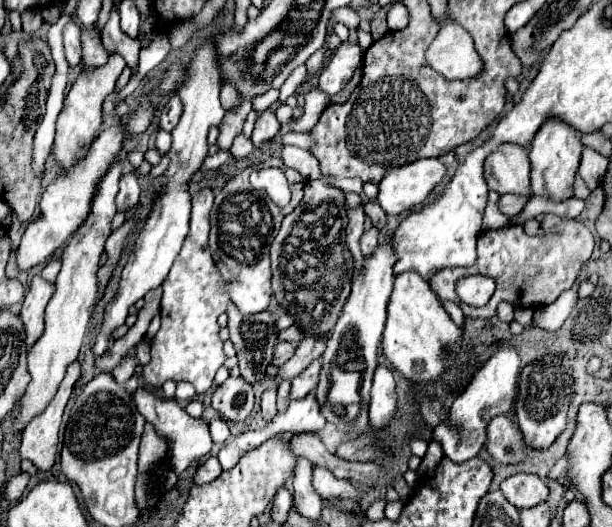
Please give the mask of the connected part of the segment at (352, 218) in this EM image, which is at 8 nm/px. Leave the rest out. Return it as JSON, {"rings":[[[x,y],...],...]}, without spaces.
{"rings":[[[356,207],[356,209],[348,209],[348,227],[346,227],[346,243],[348,243],[348,247],[350,247],[350,251],[352,251],[352,255],[354,255],[354,261],[356,261],[356,271],[360,269],[360,265],[362,265],[362,253],[360,253],[360,245],[358,245],[358,237],[362,235],[362,231],[364,231],[364,219],[366,219],[366,215],[364,215],[364,209],[362,207]]]}

